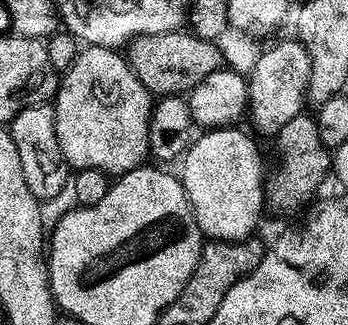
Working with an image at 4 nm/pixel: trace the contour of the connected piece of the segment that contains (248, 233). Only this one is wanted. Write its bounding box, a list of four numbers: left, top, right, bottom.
[182,128,266,242]

